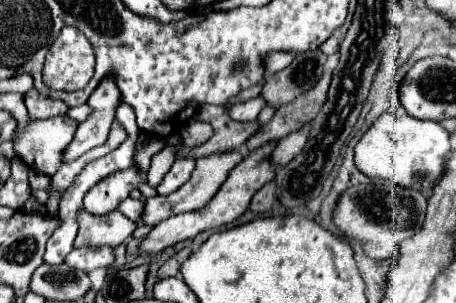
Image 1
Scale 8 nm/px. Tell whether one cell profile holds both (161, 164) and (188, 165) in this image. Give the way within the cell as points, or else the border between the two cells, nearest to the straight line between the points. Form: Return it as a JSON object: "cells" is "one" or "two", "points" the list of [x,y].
{"cells":"two","points":[[155,187],[164,179],[164,176],[170,171],[172,164],[175,162],[175,159]]}

